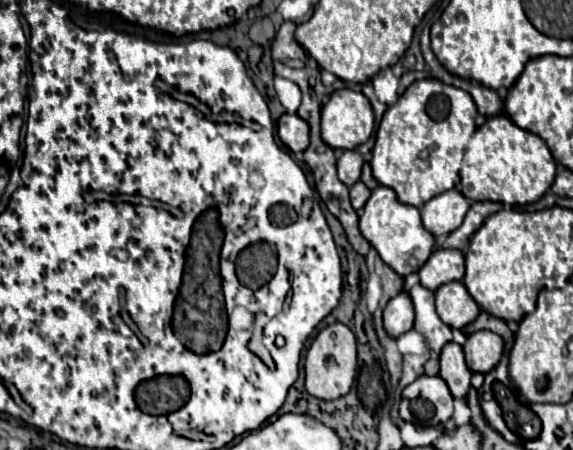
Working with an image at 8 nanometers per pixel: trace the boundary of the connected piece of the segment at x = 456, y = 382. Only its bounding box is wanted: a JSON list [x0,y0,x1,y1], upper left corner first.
[441,343,471,399]

